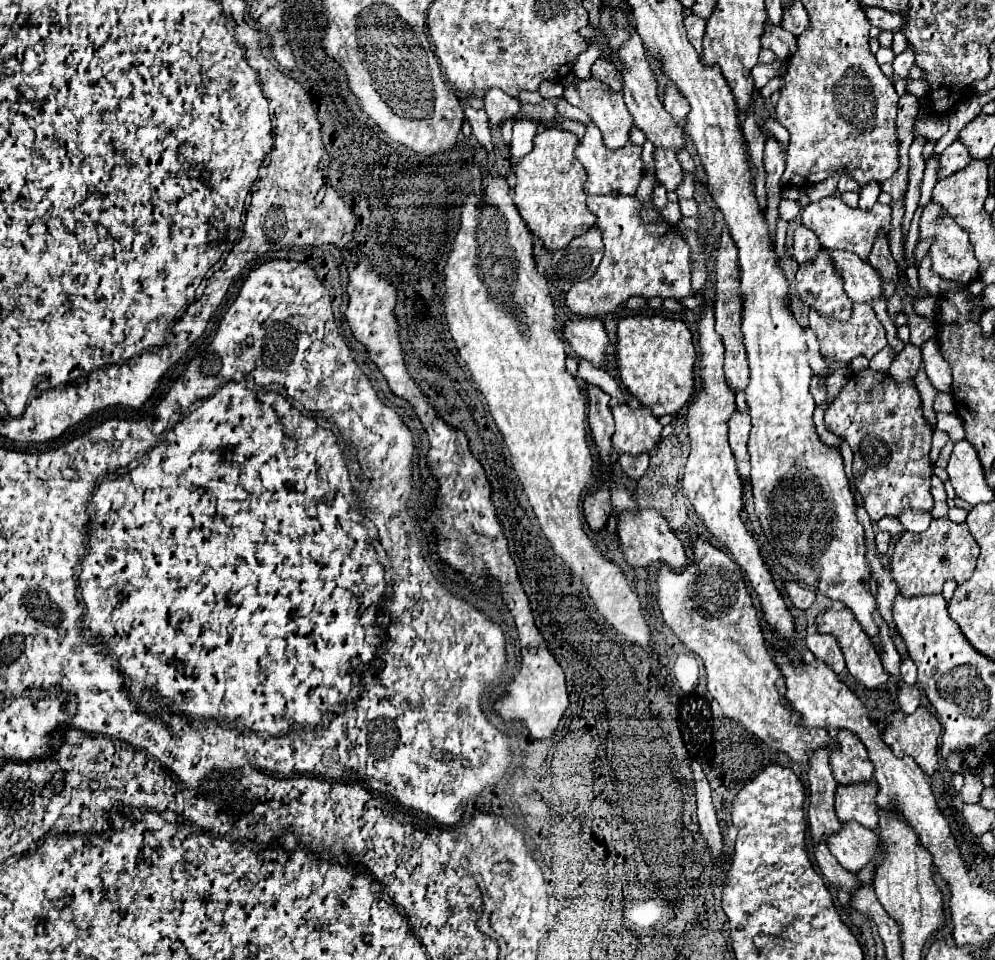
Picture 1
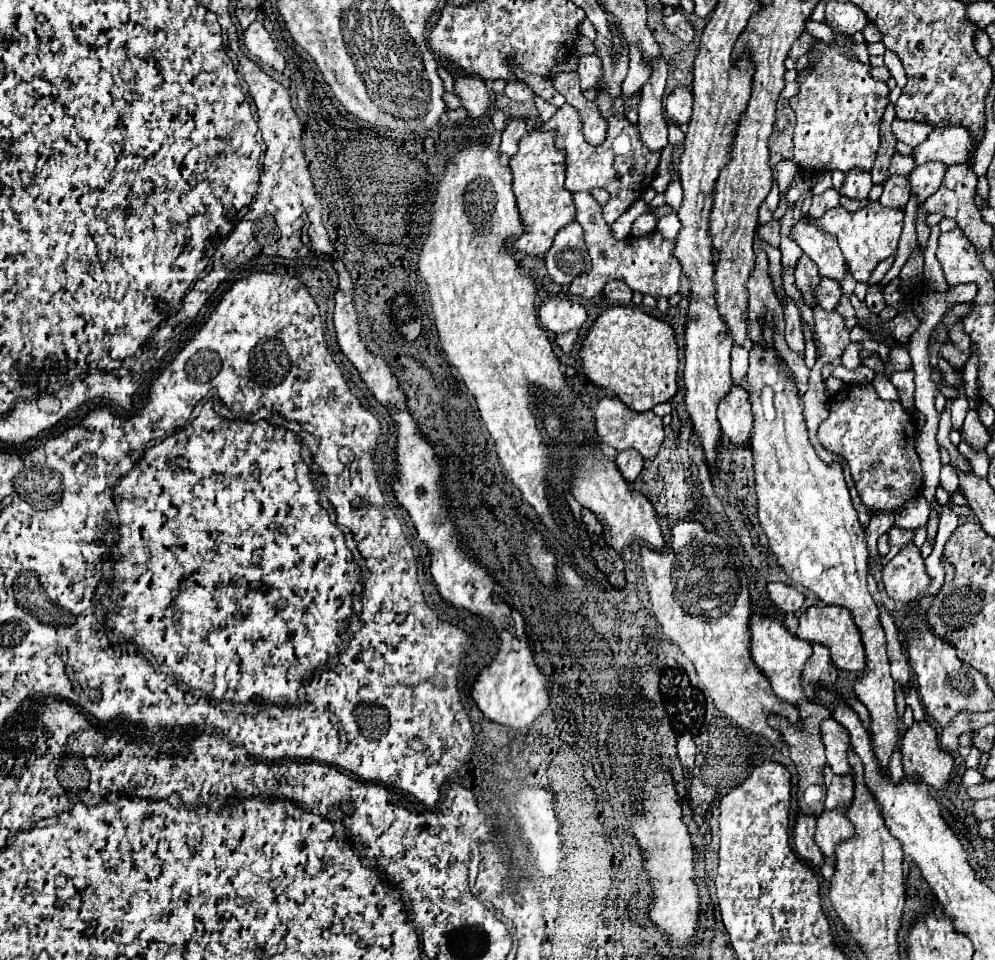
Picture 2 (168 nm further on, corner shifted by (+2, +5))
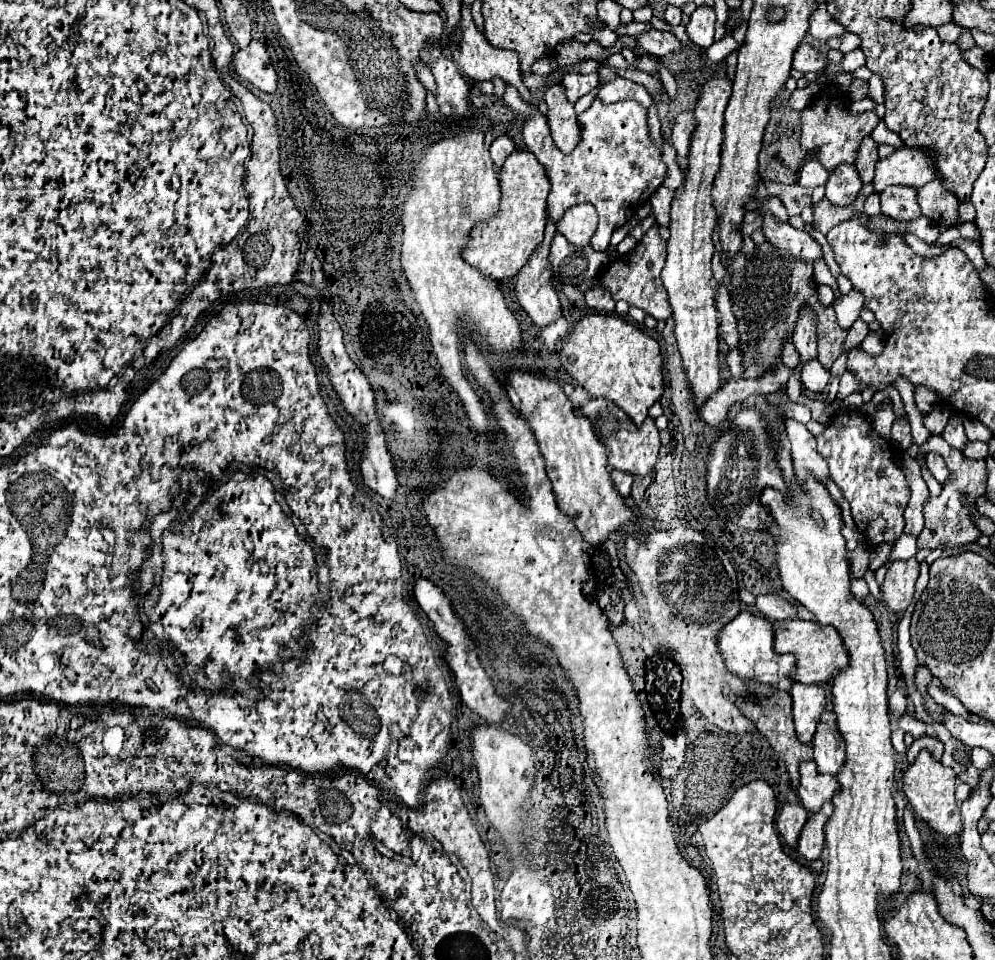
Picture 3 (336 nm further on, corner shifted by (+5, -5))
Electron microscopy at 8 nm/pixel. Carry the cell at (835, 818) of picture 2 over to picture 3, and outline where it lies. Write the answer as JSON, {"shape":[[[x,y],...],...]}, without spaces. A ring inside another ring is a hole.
{"shape":[[[823,803],[821,811],[811,815],[809,821],[805,823],[799,843],[797,843],[797,851],[799,855],[803,855],[809,861],[815,861],[821,857],[821,845],[823,845],[823,827],[827,823],[827,819],[831,817],[833,807],[831,803]]]}

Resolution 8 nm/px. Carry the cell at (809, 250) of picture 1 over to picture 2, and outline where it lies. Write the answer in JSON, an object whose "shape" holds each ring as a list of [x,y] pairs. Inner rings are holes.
{"shape":[[[802,255],[796,271],[794,271],[794,277],[796,277],[796,289],[800,291],[800,297],[802,301],[814,309],[814,305],[818,305],[816,297],[814,297],[814,289],[818,287],[818,281],[820,281],[820,273],[818,273],[818,267],[810,261],[810,257]]]}

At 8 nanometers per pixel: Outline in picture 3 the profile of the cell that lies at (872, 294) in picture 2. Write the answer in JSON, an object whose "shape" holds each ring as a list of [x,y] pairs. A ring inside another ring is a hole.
{"shape":[[[857,319],[857,321],[851,325],[849,333],[847,333],[847,339],[845,339],[845,351],[853,349],[853,347],[859,347],[861,341],[867,337],[867,333],[869,333],[867,323],[865,323],[863,319]]]}

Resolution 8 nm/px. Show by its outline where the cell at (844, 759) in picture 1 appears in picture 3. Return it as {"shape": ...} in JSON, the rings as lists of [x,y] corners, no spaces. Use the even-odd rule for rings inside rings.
{"shape":[[[821,721],[817,725],[815,737],[813,737],[813,757],[817,763],[817,771],[829,773],[833,777],[845,765],[843,739],[841,739],[841,735],[833,723]]]}

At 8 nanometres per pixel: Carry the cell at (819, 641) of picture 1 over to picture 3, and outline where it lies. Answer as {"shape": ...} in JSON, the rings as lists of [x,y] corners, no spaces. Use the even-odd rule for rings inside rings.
{"shape":[[[795,683],[791,689],[793,697],[793,717],[795,717],[795,731],[797,737],[807,743],[813,739],[815,727],[821,721],[821,715],[825,711],[825,691],[821,685],[811,683]]]}

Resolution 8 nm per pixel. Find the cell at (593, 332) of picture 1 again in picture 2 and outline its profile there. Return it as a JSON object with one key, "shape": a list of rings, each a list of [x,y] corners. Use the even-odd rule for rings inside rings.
{"shape":[[[550,297],[540,303],[540,325],[552,333],[564,333],[568,329],[580,331],[588,319],[586,309],[570,299]]]}

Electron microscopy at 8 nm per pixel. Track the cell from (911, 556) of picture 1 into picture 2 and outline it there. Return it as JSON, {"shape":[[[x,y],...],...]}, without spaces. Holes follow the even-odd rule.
{"shape":[[[914,543],[902,547],[902,551],[882,569],[882,583],[888,597],[900,603],[914,601],[918,593],[930,585],[920,549]]]}

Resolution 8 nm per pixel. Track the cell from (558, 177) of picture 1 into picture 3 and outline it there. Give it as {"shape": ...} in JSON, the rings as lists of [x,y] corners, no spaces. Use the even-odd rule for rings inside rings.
{"shape":[[[527,149],[513,151],[501,167],[501,209],[487,223],[477,225],[471,231],[471,243],[463,251],[463,259],[481,271],[481,275],[501,281],[515,277],[527,263],[531,253],[543,241],[543,231],[547,225],[547,195],[551,183],[543,165]]]}

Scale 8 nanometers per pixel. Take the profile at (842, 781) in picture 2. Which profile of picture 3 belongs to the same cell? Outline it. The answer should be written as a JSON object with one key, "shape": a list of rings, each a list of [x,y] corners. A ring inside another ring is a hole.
{"shape":[[[813,761],[801,763],[799,773],[801,781],[797,787],[797,795],[809,813],[817,813],[825,801],[839,793],[837,779],[831,775],[821,775]]]}

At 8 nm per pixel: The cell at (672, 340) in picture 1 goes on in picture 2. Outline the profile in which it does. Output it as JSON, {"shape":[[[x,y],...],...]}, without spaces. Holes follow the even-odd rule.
{"shape":[[[608,307],[588,329],[580,351],[584,375],[598,387],[610,389],[630,409],[642,413],[676,395],[678,345],[668,323],[630,307]]]}

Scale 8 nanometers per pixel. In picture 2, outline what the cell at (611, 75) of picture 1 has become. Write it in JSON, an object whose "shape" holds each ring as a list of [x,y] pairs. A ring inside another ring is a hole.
{"shape":[[[584,55],[584,57],[580,57],[578,75],[580,75],[580,87],[582,87],[582,91],[594,89],[598,77],[602,75],[600,59],[596,55]]]}

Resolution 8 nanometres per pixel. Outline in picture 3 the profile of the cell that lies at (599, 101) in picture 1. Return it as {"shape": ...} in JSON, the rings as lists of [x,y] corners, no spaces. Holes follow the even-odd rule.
{"shape":[[[551,85],[545,91],[545,101],[549,105],[547,121],[551,127],[553,141],[563,153],[571,153],[575,145],[581,141],[581,125],[577,121],[577,113],[573,103],[567,101],[563,85]]]}

